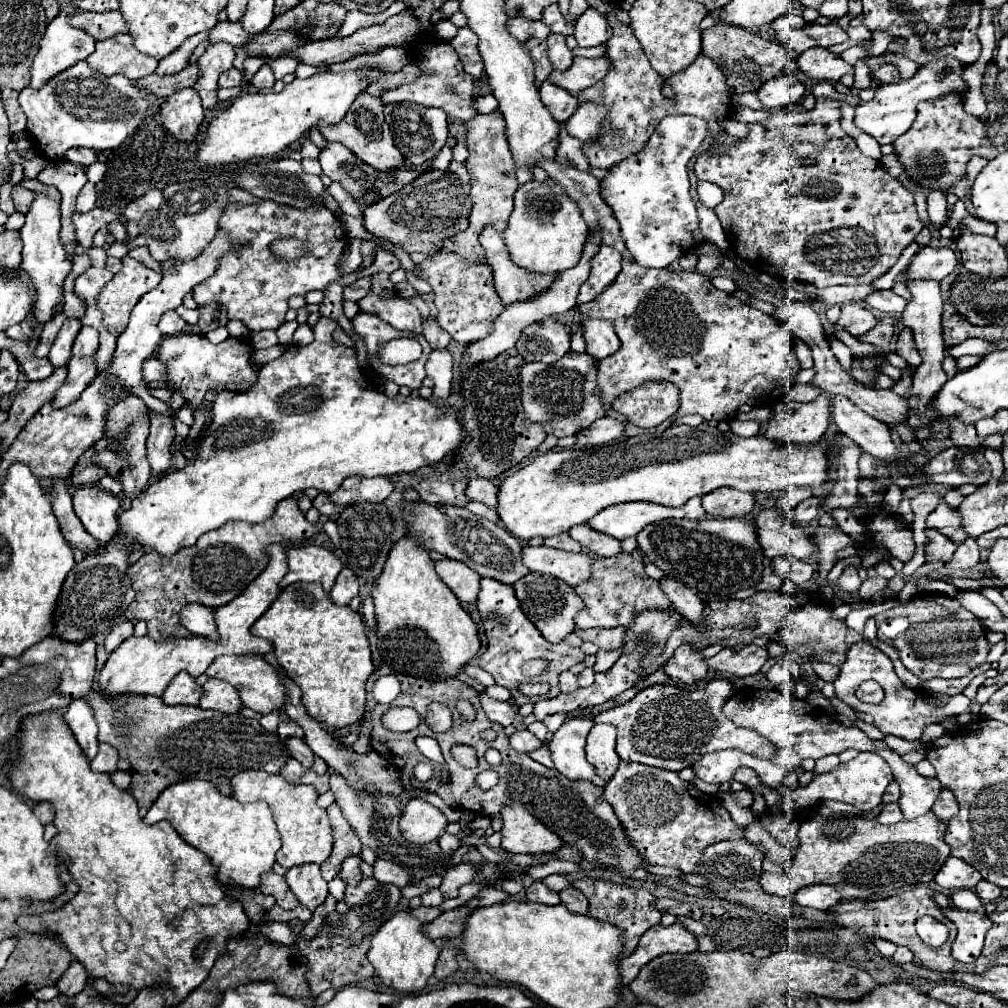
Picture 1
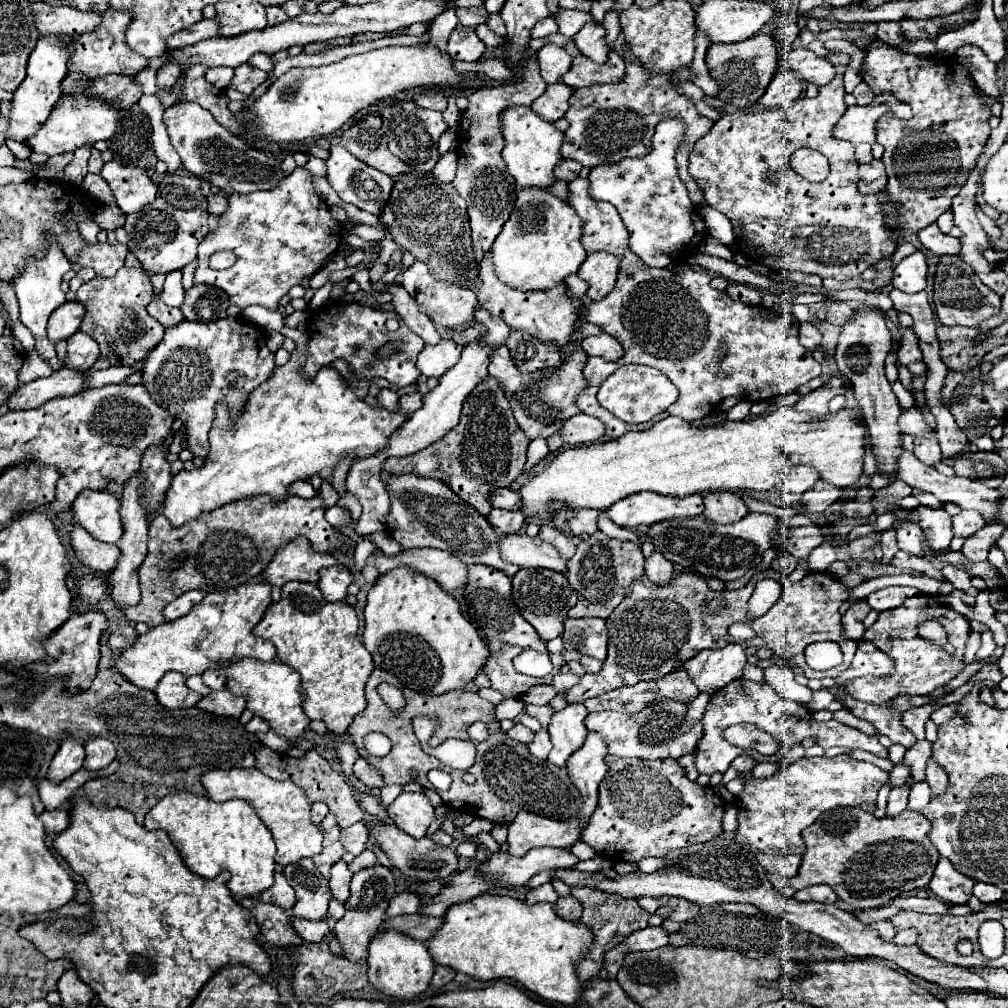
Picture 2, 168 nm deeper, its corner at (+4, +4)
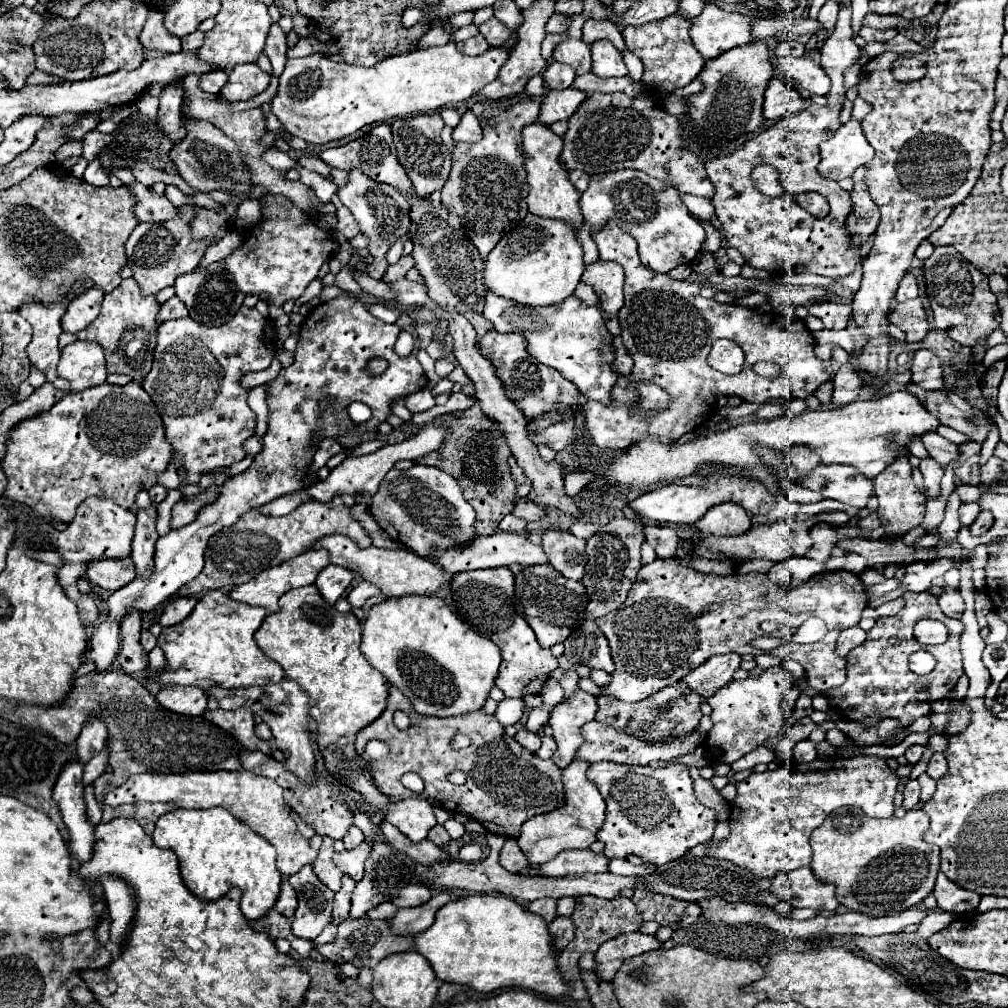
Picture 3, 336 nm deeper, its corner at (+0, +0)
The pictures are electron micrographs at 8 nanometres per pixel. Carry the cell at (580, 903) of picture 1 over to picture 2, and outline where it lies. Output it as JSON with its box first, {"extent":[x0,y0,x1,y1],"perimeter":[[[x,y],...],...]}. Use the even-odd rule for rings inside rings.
{"extent":[556,895,582,921],"perimeter":[[[566,895],[566,897],[558,897],[556,901],[556,913],[562,917],[562,919],[568,919],[568,921],[578,921],[580,915],[582,915],[582,905],[578,903],[578,899],[574,895]]]}

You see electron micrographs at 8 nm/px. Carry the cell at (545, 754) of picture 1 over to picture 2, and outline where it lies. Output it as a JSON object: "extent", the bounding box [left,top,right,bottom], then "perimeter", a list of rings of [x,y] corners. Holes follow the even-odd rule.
{"extent":[528,729,552,759],"perimeter":[[[546,729],[538,731],[536,737],[534,737],[534,741],[528,745],[528,749],[530,749],[530,753],[532,753],[534,757],[538,757],[538,759],[548,759],[548,753],[550,753],[550,749],[552,749],[548,731],[546,731]]]}

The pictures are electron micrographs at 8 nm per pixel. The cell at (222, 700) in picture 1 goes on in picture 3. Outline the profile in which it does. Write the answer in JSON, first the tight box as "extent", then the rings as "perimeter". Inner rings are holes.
{"extent":[204,709,270,755],"perimeter":[[[216,709],[216,711],[206,711],[204,717],[208,721],[214,721],[214,725],[218,725],[220,729],[226,729],[230,735],[234,735],[246,749],[250,751],[262,751],[266,755],[270,755],[270,747],[266,741],[258,739],[254,735],[254,714],[251,709],[236,709],[236,711],[224,711],[224,709]]]}

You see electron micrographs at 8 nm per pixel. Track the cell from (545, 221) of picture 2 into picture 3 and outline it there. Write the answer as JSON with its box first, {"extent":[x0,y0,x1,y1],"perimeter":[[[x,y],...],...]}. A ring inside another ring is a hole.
{"extent":[484,213,586,307],"perimeter":[[[530,213],[516,229],[506,233],[484,259],[484,285],[488,287],[488,291],[522,305],[532,305],[532,307],[558,305],[566,297],[570,297],[576,285],[580,283],[580,277],[586,267],[582,261],[582,255],[584,255],[582,243],[576,239],[574,229],[570,225],[566,225],[564,221],[544,219]]]}

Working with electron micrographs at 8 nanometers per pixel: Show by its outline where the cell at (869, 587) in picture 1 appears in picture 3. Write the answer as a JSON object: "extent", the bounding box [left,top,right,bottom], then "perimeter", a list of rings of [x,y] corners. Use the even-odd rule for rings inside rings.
{"extent":[836,627,866,657],"perimeter":[[[850,627],[850,629],[844,629],[840,635],[838,635],[838,641],[836,641],[836,653],[840,657],[846,657],[850,653],[850,649],[862,645],[862,641],[866,639],[866,631],[862,631],[860,627]]]}

